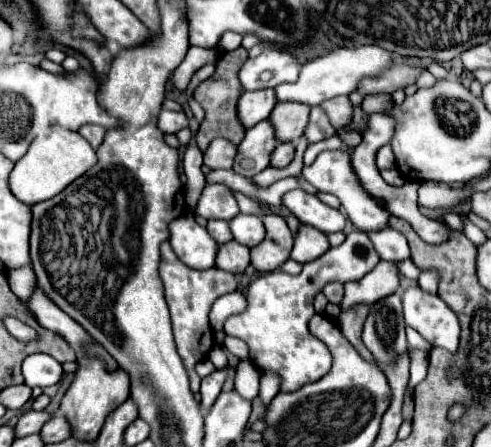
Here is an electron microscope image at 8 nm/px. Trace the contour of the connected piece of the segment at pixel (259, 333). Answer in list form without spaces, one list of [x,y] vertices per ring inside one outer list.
[[[352,232],[346,240],[330,248],[320,258],[306,262],[298,276],[272,270],[256,278],[246,292],[246,310],[230,316],[224,332],[242,338],[250,348],[250,360],[260,370],[272,370],[282,378],[282,392],[294,392],[308,382],[320,380],[332,366],[328,348],[308,332],[308,320],[314,316],[312,300],[328,282],[354,282],[368,274],[380,262],[370,238],[364,232]]]

